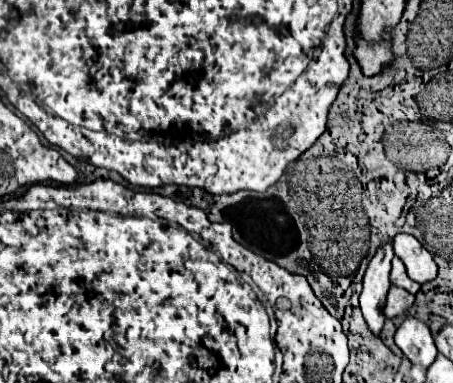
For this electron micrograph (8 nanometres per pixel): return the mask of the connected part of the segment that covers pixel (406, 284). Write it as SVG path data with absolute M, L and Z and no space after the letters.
M393 258L393 268L391 268L391 284L399 286L399 288L405 288L407 292L411 294L417 294L419 292L419 284L413 282L407 272L405 272L405 264L399 260L399 258Z

